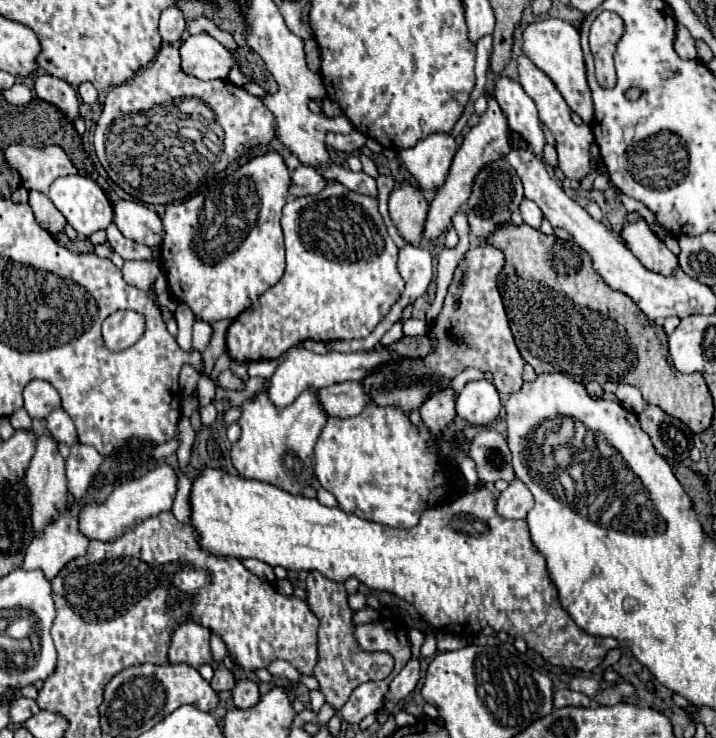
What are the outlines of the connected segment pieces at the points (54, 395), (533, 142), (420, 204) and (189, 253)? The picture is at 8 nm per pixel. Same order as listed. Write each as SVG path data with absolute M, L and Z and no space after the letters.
M31 381L25 391L23 391L23 399L25 399L25 409L29 413L31 419L45 419L53 409L57 409L61 405L59 393L57 389L47 383L47 381Z
M497 75L493 97L505 113L509 129L523 135L523 139L533 147L535 155L541 157L545 137L539 127L537 107L531 101L531 97L523 91L523 87L517 81L509 79L507 75Z
M399 181L389 197L389 215L401 237L411 245L421 243L429 203L411 181Z
M269 151L265 155L249 159L233 175L227 177L229 183L219 183L203 189L195 197L183 203L167 205L163 215L165 239L161 245L161 259L169 281L169 293L191 307L195 317L213 323L219 319L235 319L243 309L249 309L271 285L283 277L285 269L285 249L283 231L279 217L283 205L287 203L291 173L279 151Z

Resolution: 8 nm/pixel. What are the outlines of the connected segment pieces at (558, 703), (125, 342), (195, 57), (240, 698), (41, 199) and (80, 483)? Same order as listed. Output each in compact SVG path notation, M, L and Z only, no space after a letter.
M561 689L561 691L555 691L553 705L557 709L561 709L561 707L589 707L589 705L593 705L593 701L583 693L575 693L571 689Z
M117 311L103 323L103 339L111 351L123 351L131 347L145 329L145 321L139 313Z
M209 33L191 35L183 41L181 67L185 73L197 79L227 79L231 69L239 65L239 59Z
M247 677L239 679L237 685L233 687L233 701L241 709L253 707L259 701L259 687L257 687L257 683L247 679Z
M31 191L29 193L29 205L31 205L33 213L35 213L37 223L43 229L47 229L51 235L65 229L65 225L67 225L65 217L57 211L57 207L51 203L51 199L47 195L43 195L39 191Z
M75 443L71 447L71 455L66 462L66 477L69 481L69 493L73 497L81 497L100 465L106 460L112 460L115 457L103 456L90 445L81 445Z

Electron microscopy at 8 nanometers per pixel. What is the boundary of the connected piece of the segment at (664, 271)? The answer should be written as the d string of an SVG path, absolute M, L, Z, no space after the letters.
M645 219L625 223L621 229L621 237L631 253L649 269L661 275L671 275L677 257L665 247L665 243L649 229Z

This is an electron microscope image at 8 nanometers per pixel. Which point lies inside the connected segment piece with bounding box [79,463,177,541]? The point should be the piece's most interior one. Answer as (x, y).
(153, 493)

